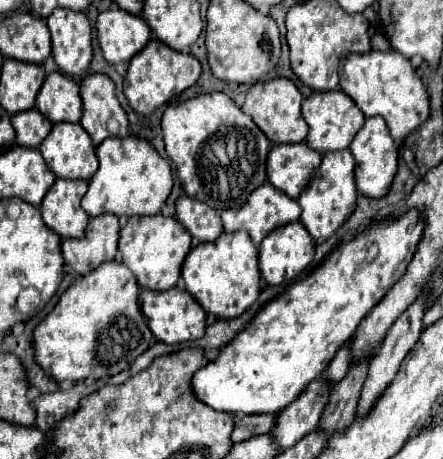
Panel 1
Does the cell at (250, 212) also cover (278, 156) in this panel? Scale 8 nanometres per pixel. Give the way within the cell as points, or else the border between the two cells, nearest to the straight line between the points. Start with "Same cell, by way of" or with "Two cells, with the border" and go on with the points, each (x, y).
Two cells, with the border (268, 181), (271, 185), (273, 185), (274, 188), (280, 189), (283, 193), (285, 193), (286, 196), (292, 197), (293, 199), (297, 200)

